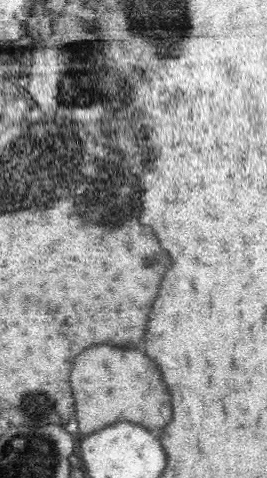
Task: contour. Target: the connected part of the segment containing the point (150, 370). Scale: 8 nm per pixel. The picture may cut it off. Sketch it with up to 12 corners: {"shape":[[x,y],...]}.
{"shape":[[85,349],[71,369],[77,434],[165,427],[171,397],[143,353]]}

